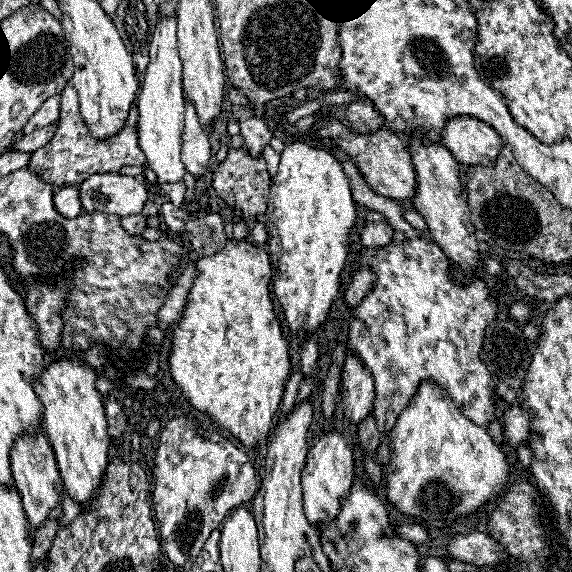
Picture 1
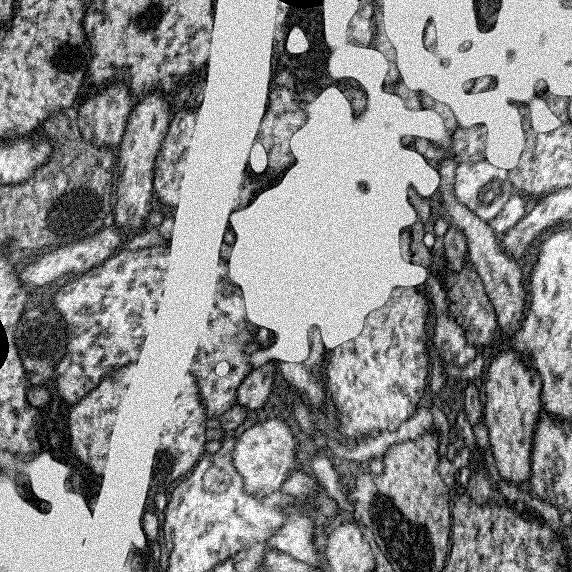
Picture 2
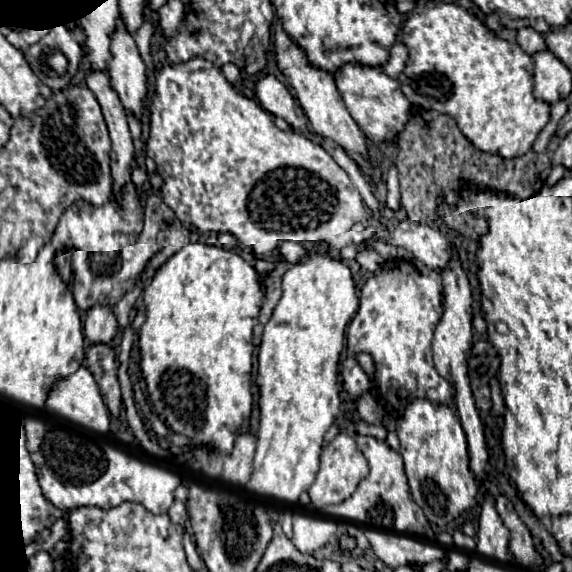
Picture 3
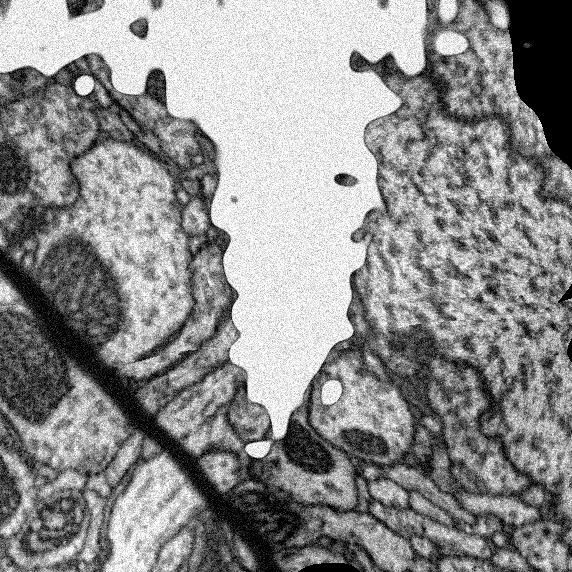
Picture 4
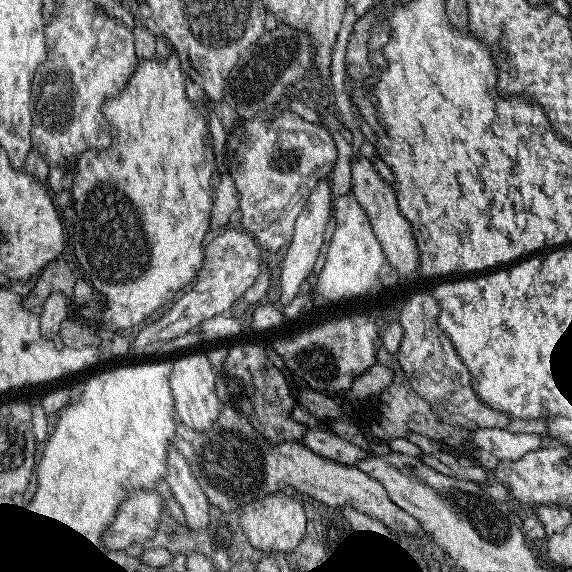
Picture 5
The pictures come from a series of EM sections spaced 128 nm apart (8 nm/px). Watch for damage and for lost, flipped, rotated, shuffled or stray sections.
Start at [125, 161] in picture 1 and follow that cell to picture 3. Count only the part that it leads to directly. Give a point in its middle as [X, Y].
[62, 153]

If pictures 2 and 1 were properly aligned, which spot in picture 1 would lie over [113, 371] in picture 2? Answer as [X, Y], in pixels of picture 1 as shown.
[434, 375]

